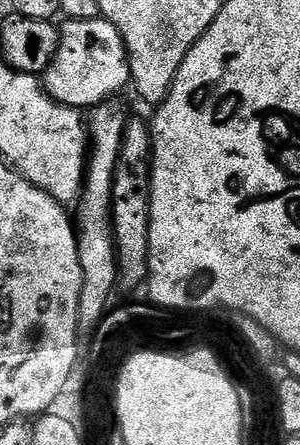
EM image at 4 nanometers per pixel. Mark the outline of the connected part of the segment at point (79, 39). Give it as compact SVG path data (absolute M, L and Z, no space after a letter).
M65 19L59 25L60 41L58 50L50 62L50 66L42 74L42 83L48 96L54 98L59 104L65 104L71 108L91 110L103 104L104 101L119 97L120 91L129 87L132 75L130 74L130 62L128 51L122 42L122 34L106 19L98 20L69 20Z

